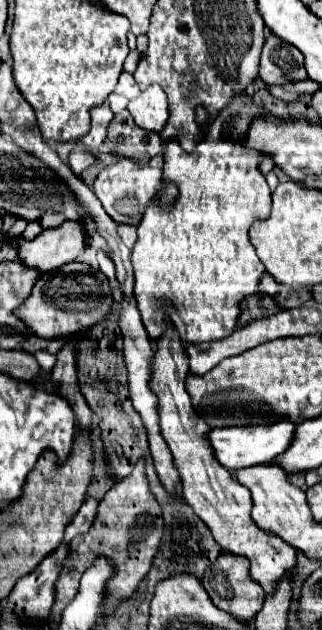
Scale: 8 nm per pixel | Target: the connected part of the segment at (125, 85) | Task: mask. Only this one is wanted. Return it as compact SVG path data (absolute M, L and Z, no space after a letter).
M124 72L124 74L120 76L118 86L116 86L116 90L114 90L114 92L118 92L118 94L126 96L128 100L134 100L134 98L138 98L138 96L140 96L140 88L138 88L138 84L136 84L134 76L132 76L132 74L128 74L128 72Z

